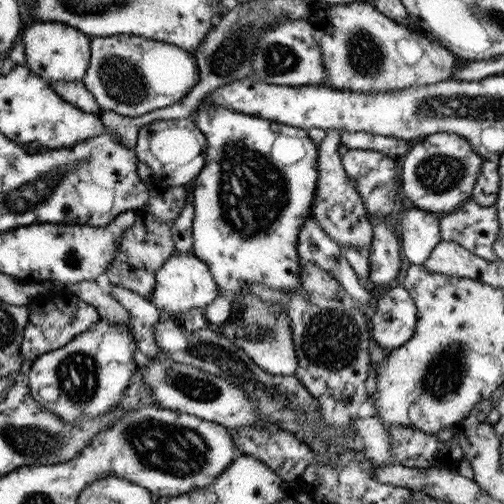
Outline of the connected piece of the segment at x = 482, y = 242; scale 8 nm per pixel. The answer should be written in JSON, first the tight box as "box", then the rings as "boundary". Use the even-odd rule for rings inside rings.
{"box":[438,198,500,260],"boundary":[[[469,198],[438,220],[438,225],[441,239],[460,244],[479,258],[498,260],[492,249],[500,234],[494,205],[480,205]]]}

